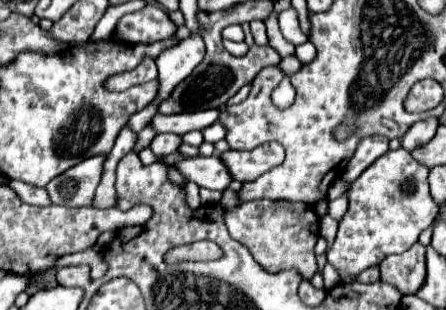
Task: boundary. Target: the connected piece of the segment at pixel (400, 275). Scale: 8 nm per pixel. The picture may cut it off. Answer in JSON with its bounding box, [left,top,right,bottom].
[381,244,425,294]

